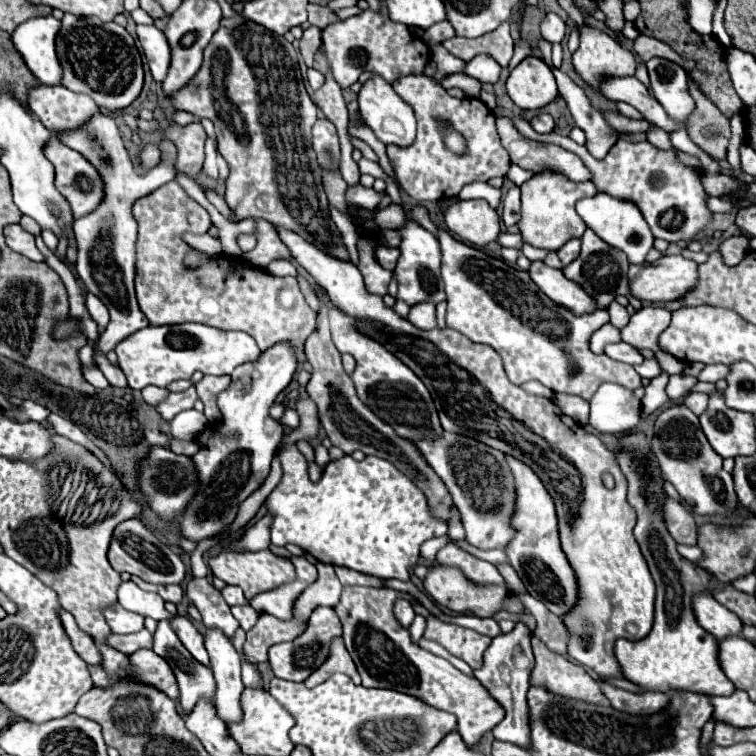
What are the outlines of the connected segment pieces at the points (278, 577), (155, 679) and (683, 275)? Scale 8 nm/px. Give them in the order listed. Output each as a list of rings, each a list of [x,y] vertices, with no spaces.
[[[222,550],[218,556],[214,556],[210,560],[210,568],[214,572],[216,578],[224,580],[226,584],[234,584],[240,586],[244,596],[248,600],[252,600],[258,592],[266,592],[266,590],[274,590],[280,584],[292,582],[294,578],[294,566],[290,564],[290,560],[280,558],[276,554],[272,554],[270,550],[260,550],[260,552],[236,552],[236,550]]]
[[[138,650],[128,658],[126,666],[130,680],[140,680],[148,686],[154,686],[156,690],[164,692],[168,698],[178,698],[178,684],[176,678],[164,658],[154,654],[152,650]]]
[[[662,256],[656,264],[630,266],[630,292],[642,302],[678,300],[698,286],[698,264],[684,256]]]

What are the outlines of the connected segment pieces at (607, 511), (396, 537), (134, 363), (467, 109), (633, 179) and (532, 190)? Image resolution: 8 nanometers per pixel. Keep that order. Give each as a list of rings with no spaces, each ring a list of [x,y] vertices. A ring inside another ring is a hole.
[[[276,226],[276,230],[292,258],[314,278],[316,284],[326,292],[332,292],[332,302],[344,314],[358,320],[360,332],[386,346],[426,384],[444,430],[476,438],[502,450],[522,460],[538,474],[556,504],[562,552],[578,574],[582,586],[574,610],[562,616],[568,632],[568,658],[592,668],[601,677],[622,677],[612,648],[618,638],[642,640],[652,630],[656,588],[638,542],[632,536],[636,512],[626,502],[626,478],[614,452],[582,426],[574,424],[574,428],[568,428],[554,412],[552,402],[544,402],[542,396],[530,396],[520,386],[512,384],[506,378],[502,358],[498,358],[494,348],[470,342],[466,336],[450,328],[418,330],[392,308],[386,308],[380,296],[370,294],[364,288],[362,274],[352,262],[338,260],[318,250],[312,242],[306,242],[306,238],[286,228]],[[604,472],[614,476],[614,490],[604,488],[600,478]],[[572,482],[582,482],[574,520],[564,504],[572,502]]]
[[[296,444],[284,446],[280,450],[280,464],[282,480],[266,500],[266,508],[274,512],[272,544],[276,546],[292,542],[326,564],[346,566],[360,574],[378,578],[382,576],[408,580],[410,570],[414,570],[420,560],[420,546],[426,540],[444,536],[448,532],[448,526],[444,522],[430,516],[426,496],[412,484],[412,480],[408,480],[402,472],[398,472],[390,462],[382,458],[366,456],[362,462],[356,462],[352,456],[342,456],[340,460],[332,460],[324,468],[322,480],[318,484],[310,482],[308,464],[304,462],[304,456]]]
[[[176,324],[176,326],[148,326],[130,334],[116,346],[118,366],[126,374],[128,386],[142,390],[146,386],[166,388],[174,380],[190,380],[200,370],[202,374],[226,376],[244,362],[254,362],[258,356],[256,342],[246,332],[222,332],[204,324]]]
[[[424,74],[420,76],[404,76],[392,84],[392,88],[404,98],[406,104],[412,106],[416,120],[418,120],[418,136],[416,142],[408,148],[388,146],[388,158],[390,164],[398,176],[400,186],[408,196],[412,196],[418,202],[438,202],[442,198],[456,198],[464,184],[470,184],[474,180],[490,180],[496,176],[506,176],[510,168],[510,158],[504,150],[504,146],[498,140],[496,132],[496,118],[492,110],[486,108],[486,104],[478,98],[452,98],[448,92],[434,82],[434,78],[428,78]],[[446,120],[450,126],[464,136],[466,150],[462,154],[456,154],[446,148],[444,136],[438,128],[438,122]]]
[[[620,140],[608,152],[606,172],[592,174],[594,184],[602,192],[614,198],[630,200],[640,208],[654,238],[668,242],[692,240],[712,220],[712,212],[706,208],[708,194],[700,184],[700,172],[680,164],[676,160],[676,150],[658,150],[650,142],[630,144]]]
[[[552,172],[532,176],[522,186],[522,218],[518,222],[518,228],[524,244],[546,250],[558,250],[568,240],[580,238],[584,234],[584,222],[582,218],[578,218],[574,206],[580,198],[594,194],[598,194],[598,188],[592,182],[570,182],[568,178],[562,178],[562,174]]]

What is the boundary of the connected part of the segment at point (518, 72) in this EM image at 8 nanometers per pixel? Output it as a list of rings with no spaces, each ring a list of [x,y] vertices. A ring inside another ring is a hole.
[[[530,56],[510,72],[506,92],[518,108],[538,110],[556,98],[558,88],[550,66],[542,58]]]

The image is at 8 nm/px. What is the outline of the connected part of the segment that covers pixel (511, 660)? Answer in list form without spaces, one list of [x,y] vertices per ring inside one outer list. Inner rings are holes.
[[[518,622],[512,632],[500,634],[500,636],[496,636],[492,640],[490,648],[484,652],[484,666],[478,668],[478,670],[474,670],[474,678],[506,710],[506,718],[492,730],[496,740],[506,740],[506,742],[512,742],[512,744],[518,744],[518,746],[530,744],[526,692],[530,688],[532,666],[534,666],[534,656],[532,656],[532,646],[530,646],[530,630],[526,628],[526,624]]]

